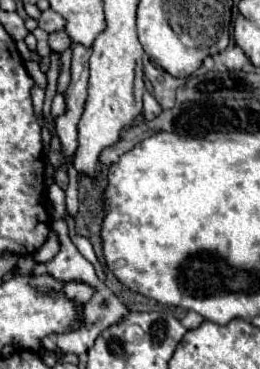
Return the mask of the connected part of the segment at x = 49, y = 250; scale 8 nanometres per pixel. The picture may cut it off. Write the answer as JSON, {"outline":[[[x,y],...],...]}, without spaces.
{"outline":[[[51,232],[47,242],[33,256],[35,256],[35,260],[51,260],[57,252],[59,252],[59,240],[57,240],[57,234]]]}

